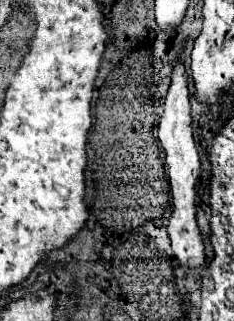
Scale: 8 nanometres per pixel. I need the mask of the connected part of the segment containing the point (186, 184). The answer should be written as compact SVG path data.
M182 61L174 65L172 73L172 85L164 101L164 113L158 127L160 143L166 151L166 167L170 177L170 189L172 189L172 217L168 221L168 237L172 241L172 251L176 259L186 267L204 267L206 265L206 253L204 253L204 237L196 221L196 189L198 189L198 177L200 177L200 159L198 149L192 137L192 119L190 119L190 91L188 91L188 79Z

